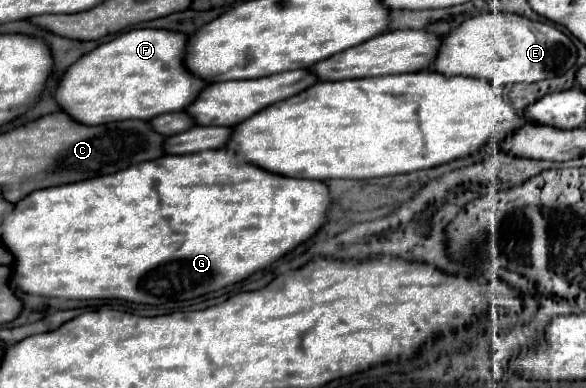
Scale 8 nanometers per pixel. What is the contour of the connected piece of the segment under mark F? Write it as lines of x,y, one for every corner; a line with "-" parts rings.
130,30
126,34
120,34
118,38
100,44
96,50
88,52
82,56
76,64
68,68
64,78
58,84
56,90
56,102
60,108
76,118
82,124
108,124
108,122
118,122
118,120
152,120
154,116
168,114
168,112
180,112
186,110
192,100
196,100
196,94
202,92
204,86
196,76
188,76
184,72
184,64
180,64
180,56
184,56
184,32
174,32
174,30

